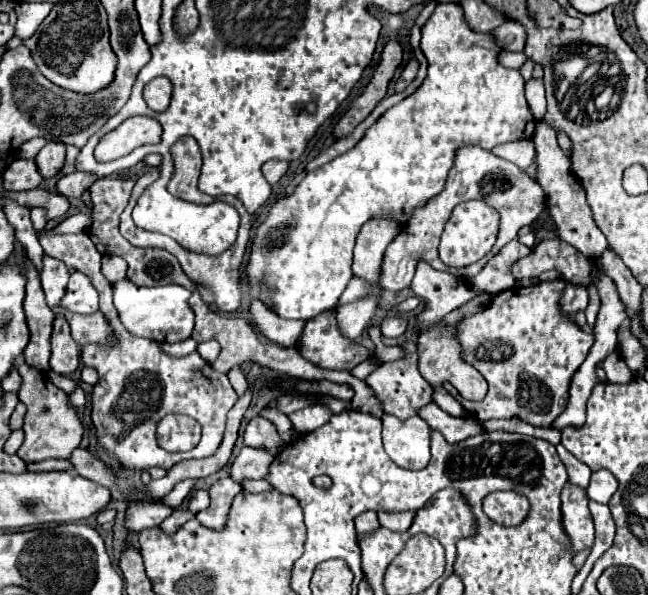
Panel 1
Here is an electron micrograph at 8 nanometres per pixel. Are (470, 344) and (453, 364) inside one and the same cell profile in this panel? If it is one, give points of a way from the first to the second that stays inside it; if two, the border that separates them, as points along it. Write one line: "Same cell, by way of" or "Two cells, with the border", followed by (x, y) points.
Two cells, with the border (481, 375), (475, 367), (463, 361), (460, 346), (458, 346), (458, 338), (454, 336), (458, 320), (463, 318)

